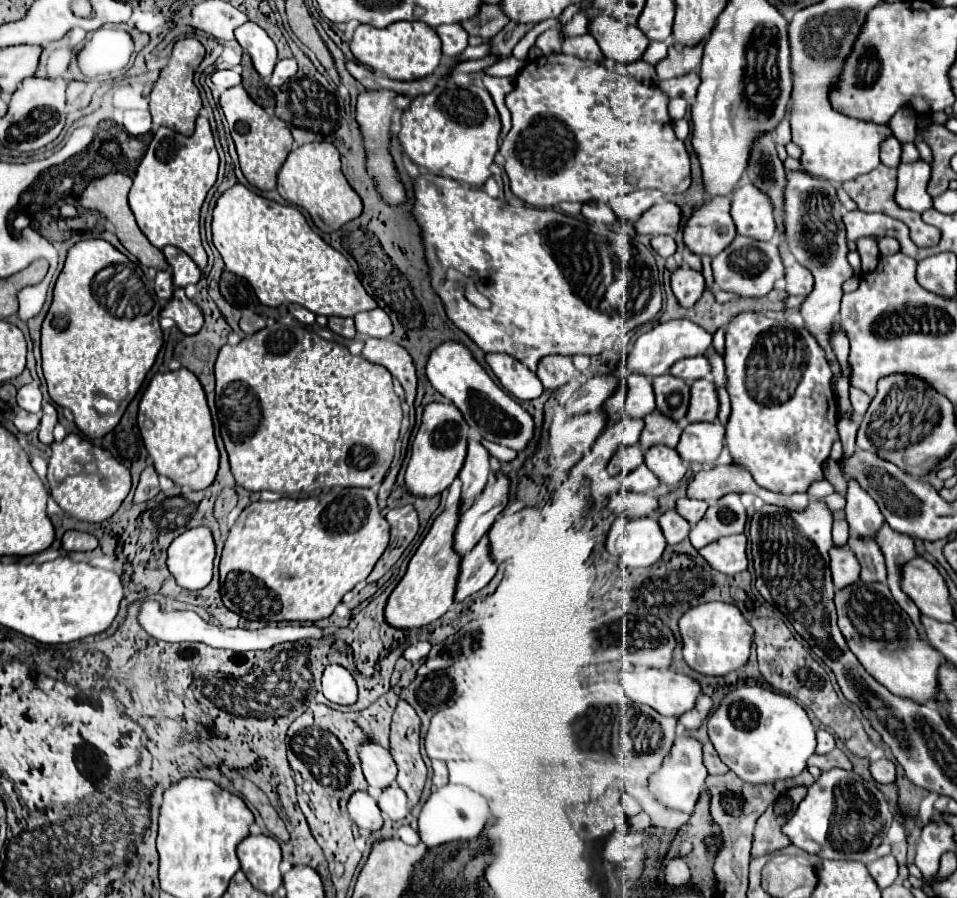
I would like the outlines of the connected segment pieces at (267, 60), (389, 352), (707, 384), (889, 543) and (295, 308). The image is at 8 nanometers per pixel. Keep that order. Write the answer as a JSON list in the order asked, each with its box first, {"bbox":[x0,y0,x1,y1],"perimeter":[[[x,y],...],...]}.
[{"bbox":[235,21,277,79],"perimeter":[[[247,21],[239,29],[235,29],[235,39],[251,55],[259,75],[263,79],[269,79],[277,63],[277,47],[271,41],[271,37],[257,23]]]},{"bbox":[361,339,417,407],"perimeter":[[[367,339],[361,355],[371,363],[387,367],[391,375],[399,379],[399,383],[403,385],[407,403],[409,407],[413,407],[415,393],[417,393],[417,375],[407,349],[403,349],[401,345],[395,345],[395,341],[391,339]]]},{"bbox":[687,379,719,421],"perimeter":[[[699,379],[691,385],[691,401],[687,409],[687,421],[713,421],[719,411],[715,385],[709,379]]]},{"bbox":[875,523,921,631],"perimeter":[[[885,523],[879,533],[875,535],[875,541],[879,543],[883,555],[885,555],[885,561],[887,561],[887,585],[895,597],[895,601],[901,605],[901,609],[913,619],[913,623],[919,627],[921,631],[921,623],[919,623],[919,609],[915,609],[915,603],[903,593],[901,585],[899,585],[899,569],[903,569],[903,565],[911,559],[917,557],[915,553],[915,545],[913,545],[913,539],[909,535],[903,535],[903,533],[897,533],[897,531],[891,531],[889,525]]]},{"bbox":[289,305,315,325],"perimeter":[[[289,305],[289,313],[291,313],[297,321],[301,321],[301,323],[305,323],[305,325],[311,325],[311,323],[315,321],[315,313],[311,313],[309,309],[305,309],[305,307],[301,307],[301,305]]]}]

